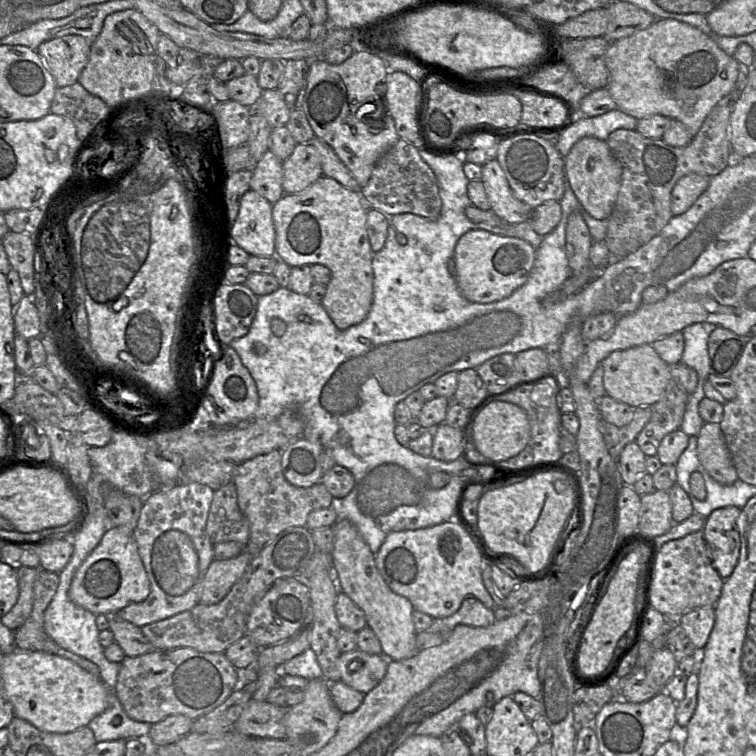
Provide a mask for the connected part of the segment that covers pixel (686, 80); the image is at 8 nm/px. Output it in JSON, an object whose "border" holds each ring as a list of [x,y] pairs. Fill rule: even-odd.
{"border":[[[658,19],[648,28],[610,42],[604,56],[609,73],[606,86],[616,106],[636,119],[662,115],[681,122],[694,137],[713,107],[740,80],[741,65],[699,29],[675,19]]]}

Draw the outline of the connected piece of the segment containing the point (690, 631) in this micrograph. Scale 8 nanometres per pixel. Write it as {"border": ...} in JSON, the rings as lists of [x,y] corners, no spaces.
{"border":[[[714,605],[692,609],[678,618],[678,624],[684,629],[696,651],[702,651],[704,648],[714,621]]]}

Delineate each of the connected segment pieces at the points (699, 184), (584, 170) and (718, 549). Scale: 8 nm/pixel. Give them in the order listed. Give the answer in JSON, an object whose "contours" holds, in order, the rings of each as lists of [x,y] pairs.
{"contours":[[[[687,174],[674,185],[671,193],[671,212],[678,216],[686,212],[709,186],[711,177]]],[[[595,137],[580,139],[564,158],[564,172],[566,181],[582,208],[595,219],[608,219],[617,199],[623,167],[606,141]]],[[[736,506],[717,508],[706,517],[702,529],[713,566],[723,579],[731,575],[739,558],[739,514]]]]}

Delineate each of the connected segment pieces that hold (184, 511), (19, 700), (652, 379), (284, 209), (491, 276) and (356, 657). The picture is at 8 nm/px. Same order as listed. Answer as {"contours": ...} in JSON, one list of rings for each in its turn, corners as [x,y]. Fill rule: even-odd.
{"contours":[[[[198,482],[176,483],[160,487],[144,499],[133,535],[150,582],[150,593],[144,601],[130,603],[114,615],[143,627],[199,603],[203,578],[214,560],[214,544],[206,532],[214,492],[212,487]]],[[[17,648],[4,655],[1,676],[4,692],[13,705],[15,716],[44,732],[74,732],[87,726],[108,707],[110,689],[73,661],[55,654]]],[[[643,344],[626,350],[617,350],[602,362],[603,385],[607,396],[633,408],[650,407],[663,396],[669,379],[669,367],[651,344]]],[[[327,176],[320,177],[301,192],[284,194],[272,207],[276,233],[275,256],[290,267],[321,264],[330,269],[331,280],[326,286],[326,294],[321,304],[340,330],[361,323],[367,317],[373,301],[372,260],[375,253],[366,229],[368,209],[360,191],[348,189]]],[[[470,230],[463,234],[454,249],[456,283],[467,300],[487,304],[510,296],[528,279],[536,258],[536,248],[529,242],[486,230]]],[[[356,648],[341,653],[336,666],[340,681],[366,694],[384,678],[388,661],[382,654],[369,654]]]]}

